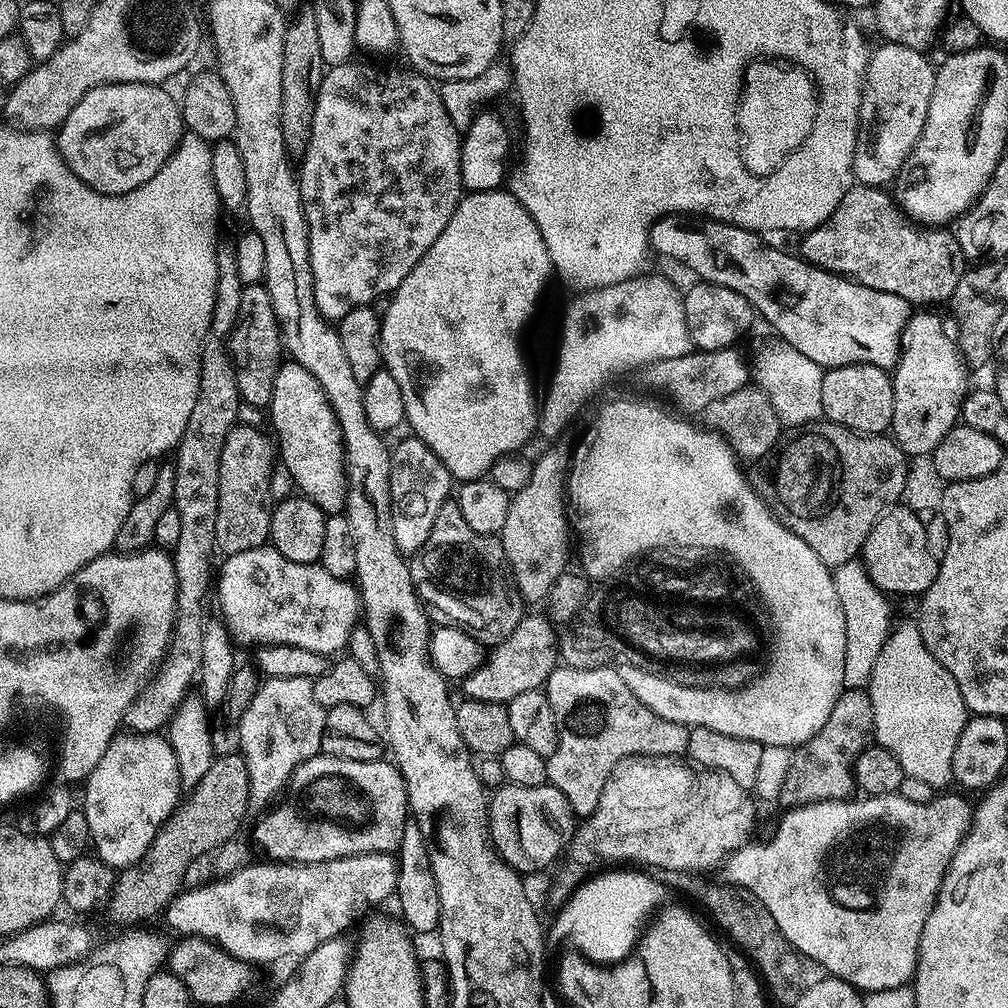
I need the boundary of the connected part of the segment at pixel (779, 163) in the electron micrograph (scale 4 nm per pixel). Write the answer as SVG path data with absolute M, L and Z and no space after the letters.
M756 52L756 55L744 61L744 66L740 70L740 80L737 80L736 83L736 94L738 96L734 96L732 100L734 155L740 160L741 169L747 176L756 180L772 179L776 172L780 172L780 168L788 168L788 160L792 160L792 156L796 156L796 152L800 152L800 148L804 148L804 144L808 144L808 140L812 140L812 132L816 132L816 120L820 120L820 104L824 104L824 92L820 92L820 76L816 76L816 72L812 71L812 68L806 68L799 59L793 59L792 56Z

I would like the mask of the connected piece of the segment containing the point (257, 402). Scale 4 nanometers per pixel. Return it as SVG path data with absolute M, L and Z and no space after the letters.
M263 283L250 284L242 290L242 302L238 309L236 325L232 327L232 333L226 337L228 355L232 358L232 368L236 372L238 382L238 394L245 405L252 408L267 409L272 402L274 394L274 378L278 374L282 363L282 341L280 339L280 320L274 314L274 302L270 302L270 294Z

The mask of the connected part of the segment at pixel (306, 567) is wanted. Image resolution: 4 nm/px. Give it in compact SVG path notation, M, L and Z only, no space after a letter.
M271 546L242 550L223 562L214 592L220 595L222 623L237 645L285 644L327 657L347 645L362 612L355 583L334 578L318 562L290 562Z

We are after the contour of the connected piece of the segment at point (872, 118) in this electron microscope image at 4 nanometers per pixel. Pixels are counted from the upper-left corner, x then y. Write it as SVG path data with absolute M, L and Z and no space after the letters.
M887 42L881 45L881 48L871 49L860 90L860 119L856 123L856 153L852 158L852 175L857 185L888 186L895 181L900 168L914 150L922 134L922 126L926 124L926 114L930 110L930 98L934 94L936 68L924 57L927 55L921 49Z

